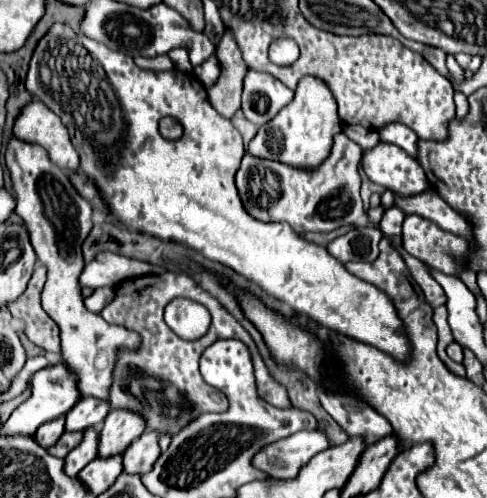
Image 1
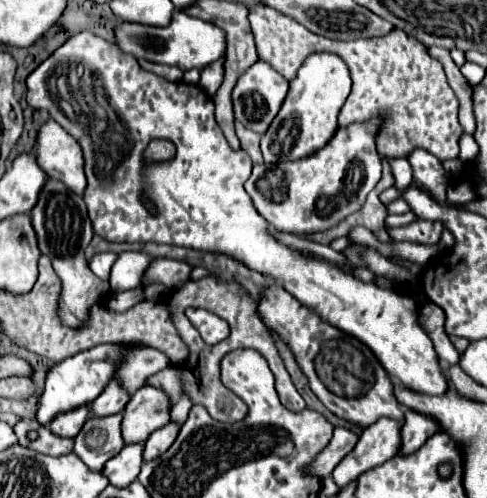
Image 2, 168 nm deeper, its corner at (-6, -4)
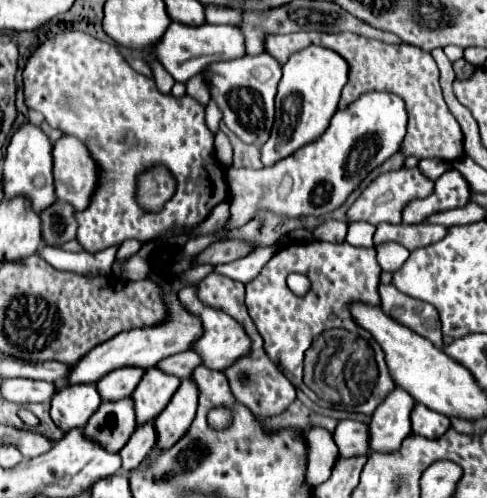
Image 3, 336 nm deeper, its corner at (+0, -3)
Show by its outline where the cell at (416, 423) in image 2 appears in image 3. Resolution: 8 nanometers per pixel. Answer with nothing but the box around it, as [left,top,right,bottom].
[412,404,450,438]

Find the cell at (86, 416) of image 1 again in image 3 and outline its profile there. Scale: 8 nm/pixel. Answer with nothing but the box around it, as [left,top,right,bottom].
[98,366,144,400]

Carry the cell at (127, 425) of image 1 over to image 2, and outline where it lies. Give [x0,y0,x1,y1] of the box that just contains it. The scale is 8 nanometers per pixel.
[122,385,170,445]

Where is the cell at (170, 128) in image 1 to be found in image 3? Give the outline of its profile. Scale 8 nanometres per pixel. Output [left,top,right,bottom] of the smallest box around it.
[138,166,176,212]

